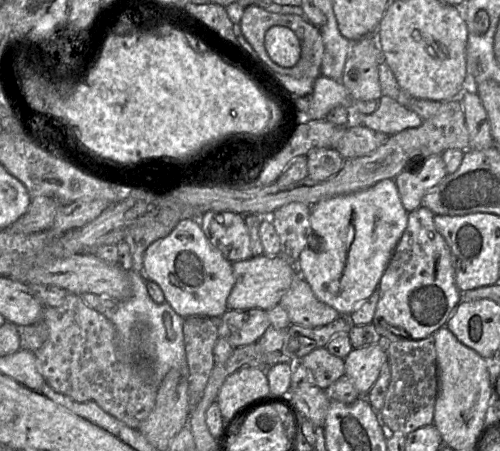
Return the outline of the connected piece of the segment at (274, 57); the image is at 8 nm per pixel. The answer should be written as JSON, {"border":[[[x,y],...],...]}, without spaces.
{"border":[[[272,26],[264,37],[264,47],[270,59],[283,68],[296,65],[301,47],[296,33],[285,26]]]}

